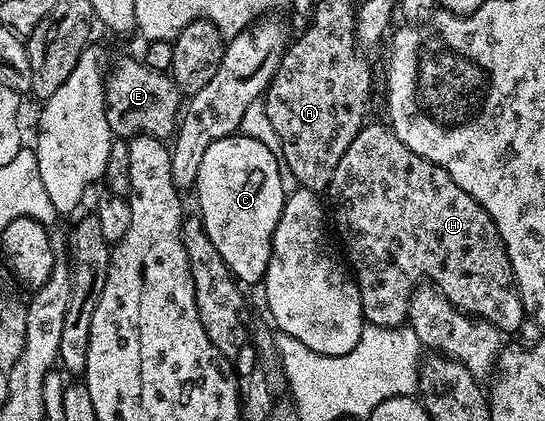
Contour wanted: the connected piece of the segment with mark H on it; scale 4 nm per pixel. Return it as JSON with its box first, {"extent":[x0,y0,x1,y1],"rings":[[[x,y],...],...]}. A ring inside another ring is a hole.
{"extent":[330,124,526,332],"rings":[[[371,124],[360,129],[358,136],[354,136],[350,148],[346,148],[342,160],[338,160],[338,168],[334,168],[334,176],[330,187],[330,195],[332,194],[330,214],[331,217],[332,214],[336,217],[336,230],[340,233],[340,242],[344,245],[345,252],[348,253],[346,262],[354,275],[356,286],[359,288],[360,295],[363,298],[363,317],[374,326],[400,326],[407,319],[412,292],[423,279],[426,279],[439,288],[441,293],[459,310],[492,322],[501,332],[518,329],[524,322],[524,314],[526,318],[524,299],[521,298],[520,291],[516,289],[516,278],[512,275],[512,265],[508,259],[502,236],[498,232],[494,220],[486,212],[486,208],[482,208],[482,204],[478,204],[478,200],[471,198],[453,180],[448,170],[444,170],[438,164],[418,156],[396,134],[389,132],[387,129],[384,130],[375,130]]]}

